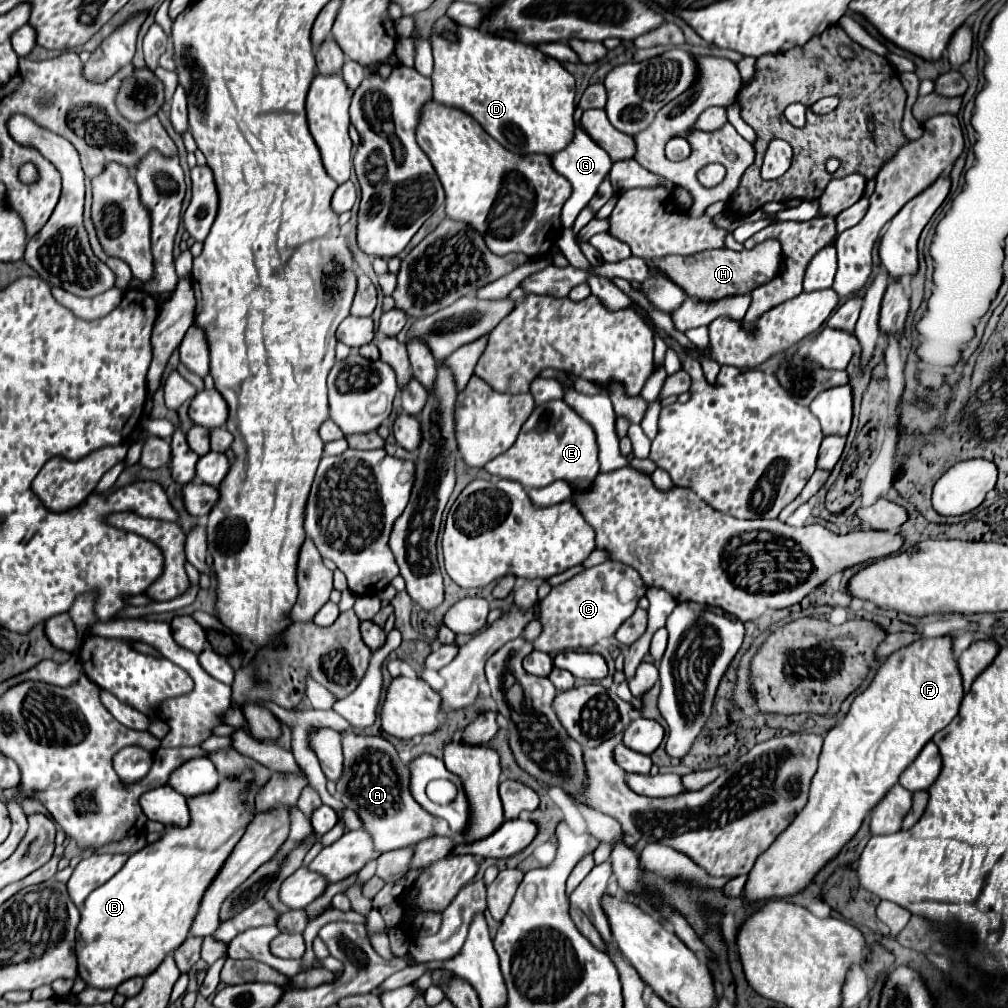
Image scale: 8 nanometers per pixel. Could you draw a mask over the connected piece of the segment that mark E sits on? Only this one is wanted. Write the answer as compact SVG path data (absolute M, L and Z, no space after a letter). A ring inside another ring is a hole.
M551 401L547 405L543 403L541 407L533 409L531 417L521 427L517 441L505 453L501 453L501 457L489 461L485 469L491 475L519 481L525 489L545 487L557 479L567 481L573 489L587 489L599 473L595 433L585 419L565 405L565 401ZM579 481L585 485L579 485Z

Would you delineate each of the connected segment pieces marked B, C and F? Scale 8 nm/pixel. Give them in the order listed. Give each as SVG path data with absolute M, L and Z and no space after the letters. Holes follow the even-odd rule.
M221 781L213 793L189 799L191 823L185 829L167 827L167 833L159 841L133 853L115 877L89 893L81 907L81 921L77 927L75 943L77 971L87 987L117 989L117 985L127 979L147 977L169 953L173 953L187 939L187 931L203 891L217 875L217 871L233 851L233 845L241 839L251 821L243 805L241 789L241 781Z
M605 561L591 569L585 569L571 577L569 581L551 589L551 593L539 601L539 623L543 625L541 635L533 641L533 649L545 653L561 653L569 649L589 649L603 637L615 635L625 619L633 615L637 609L639 597L645 595L645 583L641 581L639 573L619 561ZM631 579L635 581L635 599L623 601L617 593L621 581Z
M925 637L917 643L911 643L909 647L891 653L887 661L879 667L871 685L855 697L847 717L825 735L823 751L819 757L819 769L811 779L809 801L797 813L791 825L773 841L773 845L757 857L741 893L743 903L755 905L759 901L789 897L805 891L813 883L815 875L829 861L833 861L841 853L841 849L857 835L863 819L871 815L871 811L881 803L889 789L899 781L899 775L915 761L925 743L931 741L937 731L951 723L951 719L959 711L961 699L961 675L953 659L949 637Z

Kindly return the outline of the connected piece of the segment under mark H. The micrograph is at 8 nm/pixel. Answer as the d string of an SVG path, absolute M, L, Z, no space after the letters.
M768 239L753 247L751 251L731 251L731 249L711 249L689 257L669 255L663 259L649 261L651 269L663 271L671 281L675 281L689 297L703 299L723 299L729 295L745 295L763 283L769 283L779 274L782 258L781 244L776 239Z

